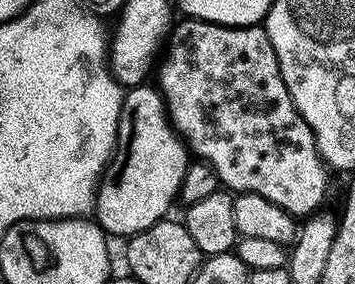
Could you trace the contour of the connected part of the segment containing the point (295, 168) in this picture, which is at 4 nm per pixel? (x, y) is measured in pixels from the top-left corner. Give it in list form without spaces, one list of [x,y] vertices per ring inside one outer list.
[[[182,17],[173,24],[173,30],[164,43],[166,56],[161,59],[156,67],[158,80],[156,86],[162,93],[162,100],[166,103],[166,112],[170,115],[170,123],[186,144],[189,154],[197,157],[201,162],[212,165],[212,169],[218,175],[218,182],[223,188],[234,193],[256,193],[284,209],[288,214],[295,217],[309,217],[323,210],[322,202],[330,191],[330,175],[326,162],[322,160],[322,154],[318,151],[316,137],[304,121],[302,114],[296,109],[292,97],[288,93],[288,85],[284,85],[284,77],[280,73],[278,58],[274,52],[272,41],[268,37],[265,26],[251,25],[249,27],[226,27],[223,23],[209,23],[203,19]]]

